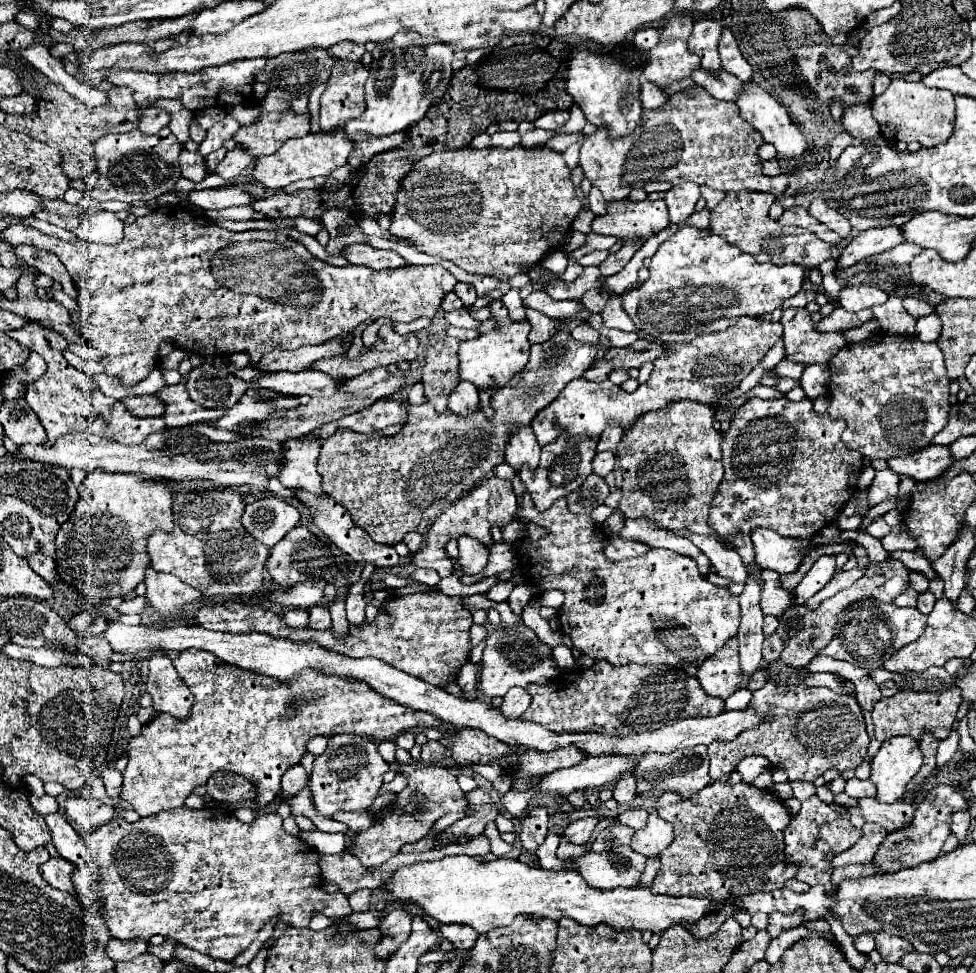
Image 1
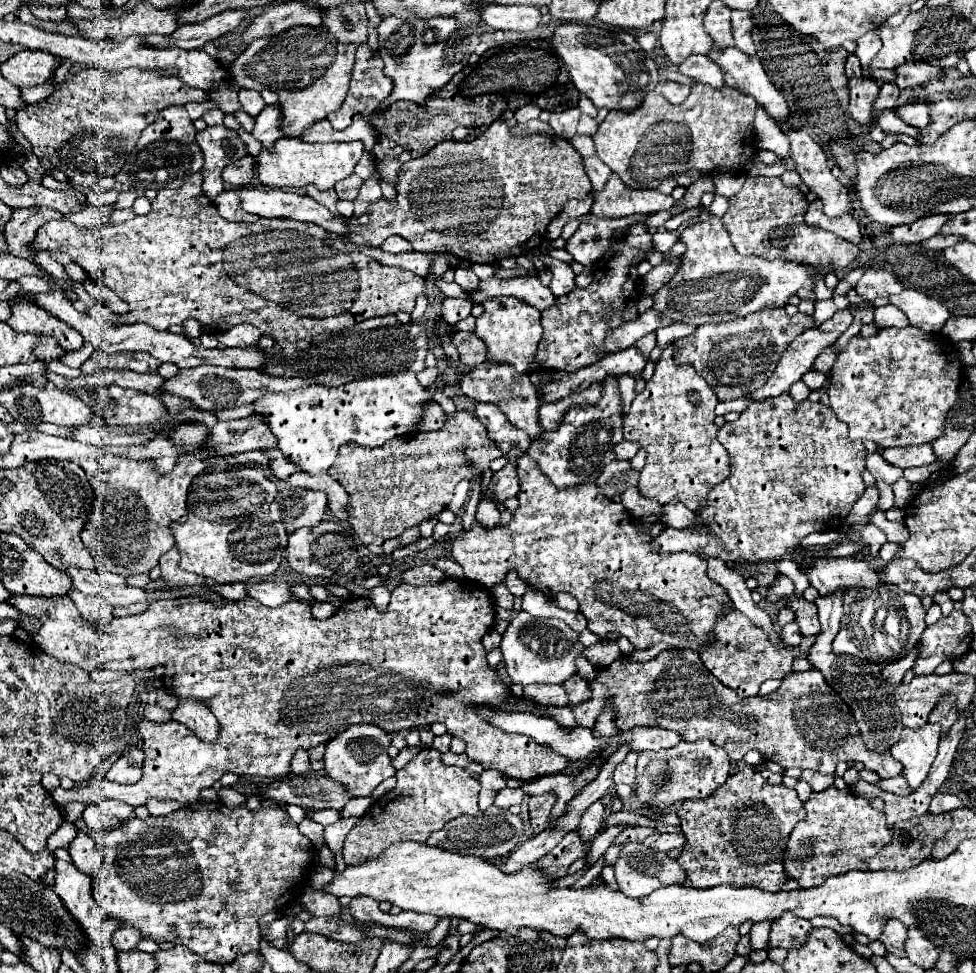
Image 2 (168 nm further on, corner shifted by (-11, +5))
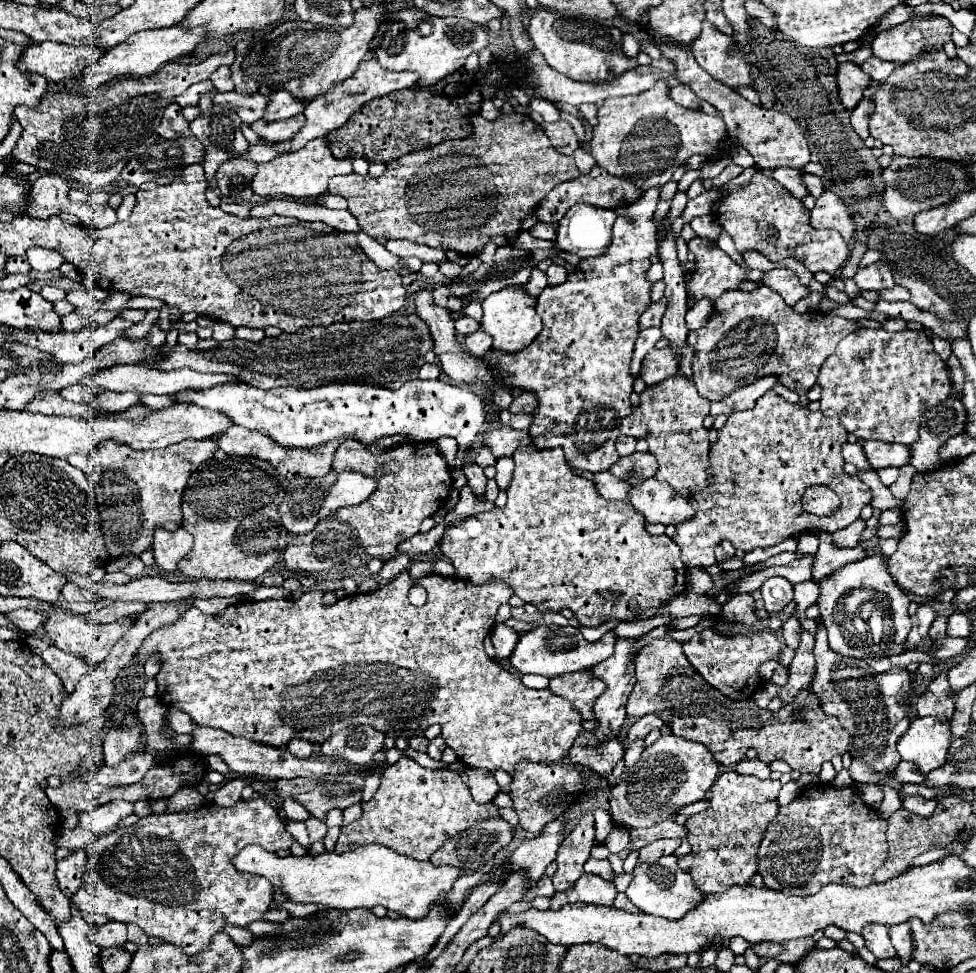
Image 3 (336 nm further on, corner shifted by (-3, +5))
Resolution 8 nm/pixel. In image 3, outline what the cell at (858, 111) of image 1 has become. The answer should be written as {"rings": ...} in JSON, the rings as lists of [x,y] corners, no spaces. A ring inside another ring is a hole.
{"rings":[[[839,63],[837,67],[837,91],[841,103],[853,111],[855,105],[863,99],[863,91],[869,87],[871,77],[861,71],[855,63]]]}

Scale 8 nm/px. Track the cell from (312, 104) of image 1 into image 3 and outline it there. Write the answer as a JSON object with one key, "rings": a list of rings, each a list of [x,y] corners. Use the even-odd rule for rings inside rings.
{"rings":[[[303,115],[283,119],[283,121],[263,121],[263,119],[259,119],[251,125],[251,129],[265,141],[287,141],[301,129],[303,123],[305,123]]]}

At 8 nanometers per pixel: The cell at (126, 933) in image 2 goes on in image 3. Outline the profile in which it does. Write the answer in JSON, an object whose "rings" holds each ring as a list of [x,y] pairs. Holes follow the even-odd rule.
{"rings":[[[109,921],[103,927],[95,929],[93,933],[93,943],[97,947],[119,947],[127,941],[127,927],[117,921]]]}

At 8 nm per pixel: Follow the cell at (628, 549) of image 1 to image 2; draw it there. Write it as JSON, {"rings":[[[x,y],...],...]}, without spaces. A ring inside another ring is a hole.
{"rings":[[[789,393],[753,401],[737,421],[725,423],[719,429],[717,439],[729,451],[731,475],[713,487],[707,497],[707,505],[699,513],[699,521],[707,525],[715,537],[705,533],[699,535],[697,531],[677,531],[665,527],[661,535],[651,539],[651,549],[655,553],[687,551],[703,559],[719,557],[723,561],[735,563],[777,561],[795,551],[801,539],[809,533],[841,529],[853,503],[867,489],[861,479],[867,457],[865,445],[861,441],[851,441],[847,435],[847,425],[843,425],[835,417],[833,409],[825,407],[821,401],[795,401]]]}

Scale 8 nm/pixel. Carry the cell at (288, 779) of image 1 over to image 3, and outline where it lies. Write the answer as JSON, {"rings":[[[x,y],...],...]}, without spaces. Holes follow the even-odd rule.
{"rings":[[[293,739],[291,743],[287,743],[287,751],[299,759],[307,759],[313,755],[313,743],[305,739]]]}

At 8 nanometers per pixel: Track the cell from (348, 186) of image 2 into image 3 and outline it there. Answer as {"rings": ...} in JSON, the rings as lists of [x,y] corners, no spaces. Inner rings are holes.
{"rings":[[[475,113],[471,115],[471,127],[471,135],[463,139],[443,141],[433,149],[407,153],[391,161],[381,177],[363,177],[357,173],[333,177],[329,181],[329,193],[347,199],[349,211],[369,237],[381,235],[385,239],[407,239],[435,249],[455,249],[467,257],[477,255],[489,241],[499,247],[513,245],[521,231],[521,221],[535,211],[537,203],[557,183],[571,181],[581,173],[573,157],[557,153],[543,129],[523,113],[499,115],[493,121]]]}

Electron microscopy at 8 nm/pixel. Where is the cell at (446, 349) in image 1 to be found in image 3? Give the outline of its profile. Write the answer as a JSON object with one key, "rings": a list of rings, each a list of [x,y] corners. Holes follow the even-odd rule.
{"rings":[[[475,331],[465,337],[465,349],[469,349],[473,357],[483,357],[483,353],[491,349],[491,337],[487,337],[483,331]]]}

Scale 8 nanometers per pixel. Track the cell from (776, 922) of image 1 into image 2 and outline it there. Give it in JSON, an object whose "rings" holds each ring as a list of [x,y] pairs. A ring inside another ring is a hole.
{"rings":[[[783,913],[779,921],[771,925],[769,933],[769,947],[783,947],[783,949],[795,949],[805,943],[807,933],[811,931],[811,923],[795,917],[793,913]]]}

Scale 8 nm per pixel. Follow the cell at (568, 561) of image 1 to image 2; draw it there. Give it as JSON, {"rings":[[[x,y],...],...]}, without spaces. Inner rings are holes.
{"rings":[[[525,455],[517,461],[517,473],[521,481],[521,493],[517,495],[519,509],[515,511],[509,529],[495,527],[493,531],[487,531],[475,523],[453,541],[451,555],[465,569],[467,579],[491,589],[505,579],[507,571],[517,569],[519,577],[529,587],[535,587],[547,597],[553,597],[559,591],[571,593],[579,601],[579,611],[585,615],[591,633],[597,637],[607,637],[611,631],[625,635],[637,651],[667,643],[671,649],[691,649],[699,653],[699,649],[711,641],[711,629],[715,629],[717,621],[735,611],[727,591],[707,577],[707,561],[693,553],[653,553],[649,549],[649,535],[637,531],[623,505],[601,495],[595,485],[555,489],[535,461]]]}

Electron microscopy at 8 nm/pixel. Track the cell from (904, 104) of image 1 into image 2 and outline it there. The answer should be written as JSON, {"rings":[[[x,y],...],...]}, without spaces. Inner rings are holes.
{"rings":[[[911,101],[911,103],[897,107],[895,111],[901,121],[905,121],[907,125],[913,125],[917,129],[927,129],[927,125],[931,125],[931,117],[929,117],[931,103],[927,103],[927,101]]]}

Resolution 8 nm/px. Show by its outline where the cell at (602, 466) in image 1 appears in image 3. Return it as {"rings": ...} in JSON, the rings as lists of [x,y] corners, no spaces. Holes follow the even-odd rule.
{"rings":[[[621,435],[621,437],[617,439],[617,451],[619,451],[619,455],[621,455],[621,457],[625,457],[625,455],[635,453],[635,443],[637,443],[637,439],[635,439],[635,437]]]}

